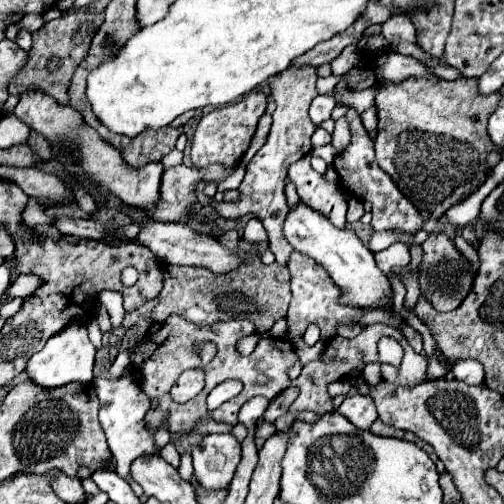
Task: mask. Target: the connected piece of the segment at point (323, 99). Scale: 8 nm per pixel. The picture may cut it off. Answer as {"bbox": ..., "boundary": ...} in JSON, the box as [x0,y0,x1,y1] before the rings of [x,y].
{"bbox":[310,95,336,123],"boundary":[[[318,95],[314,101],[312,101],[312,107],[310,107],[310,117],[314,123],[322,123],[326,119],[330,119],[330,113],[332,109],[336,107],[336,101],[332,95]]]}

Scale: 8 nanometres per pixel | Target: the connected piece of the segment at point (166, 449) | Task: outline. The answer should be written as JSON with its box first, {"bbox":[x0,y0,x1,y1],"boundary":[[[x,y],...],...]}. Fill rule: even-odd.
{"bbox":[160,443,180,469],"boundary":[[[174,443],[164,445],[164,447],[160,449],[160,457],[162,457],[166,463],[172,463],[172,465],[178,469],[178,465],[180,465],[180,453],[176,451]]]}

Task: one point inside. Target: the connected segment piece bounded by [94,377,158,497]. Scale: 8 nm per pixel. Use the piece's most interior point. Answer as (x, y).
(123, 404)

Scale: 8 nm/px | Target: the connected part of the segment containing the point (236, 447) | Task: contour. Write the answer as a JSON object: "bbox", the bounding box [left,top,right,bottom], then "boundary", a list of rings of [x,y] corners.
{"bbox":[192,435,240,491],"boundary":[[[206,435],[198,447],[192,449],[194,477],[208,491],[228,489],[236,465],[240,463],[240,443],[230,435]]]}

